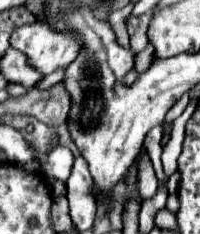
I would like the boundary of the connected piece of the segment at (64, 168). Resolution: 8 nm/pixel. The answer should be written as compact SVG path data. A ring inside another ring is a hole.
M56 146L48 154L48 160L42 164L42 172L46 176L58 178L58 180L68 180L70 172L72 172L72 162L74 162L72 152L66 146Z

